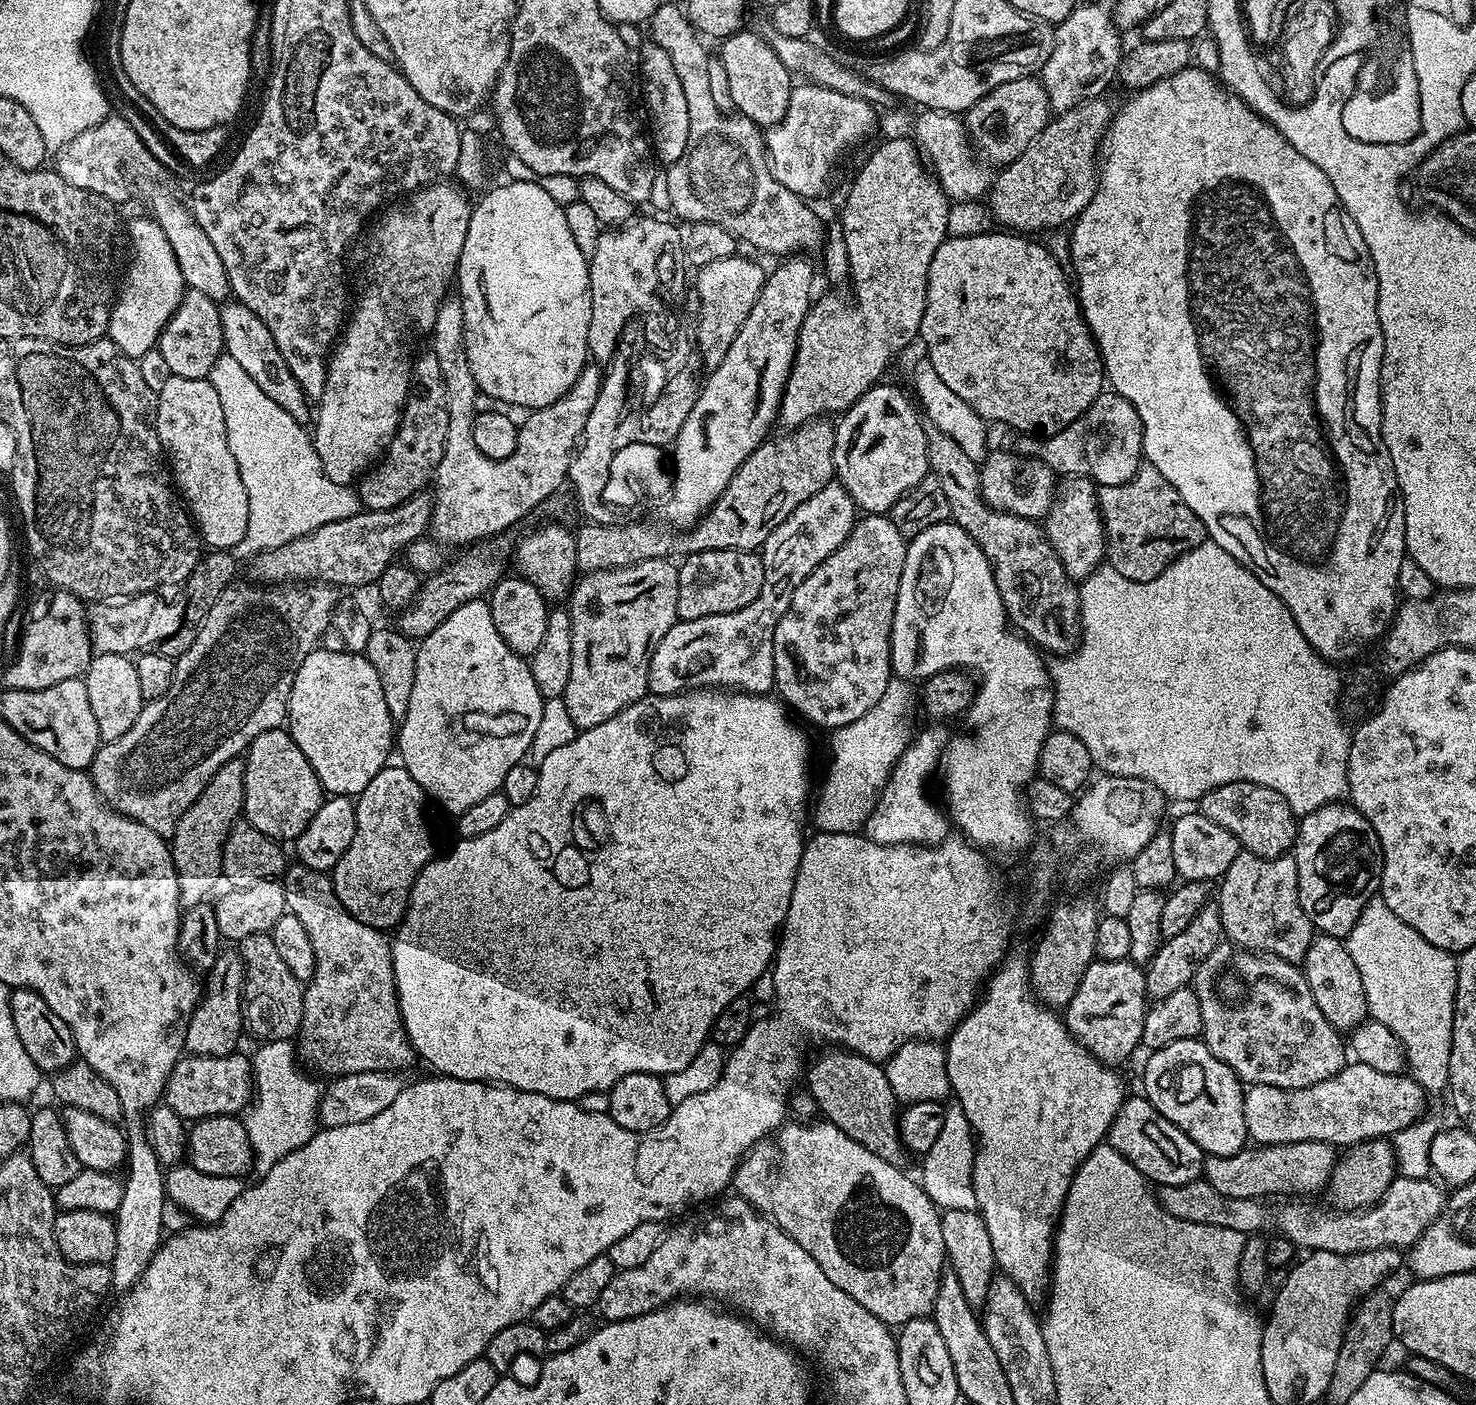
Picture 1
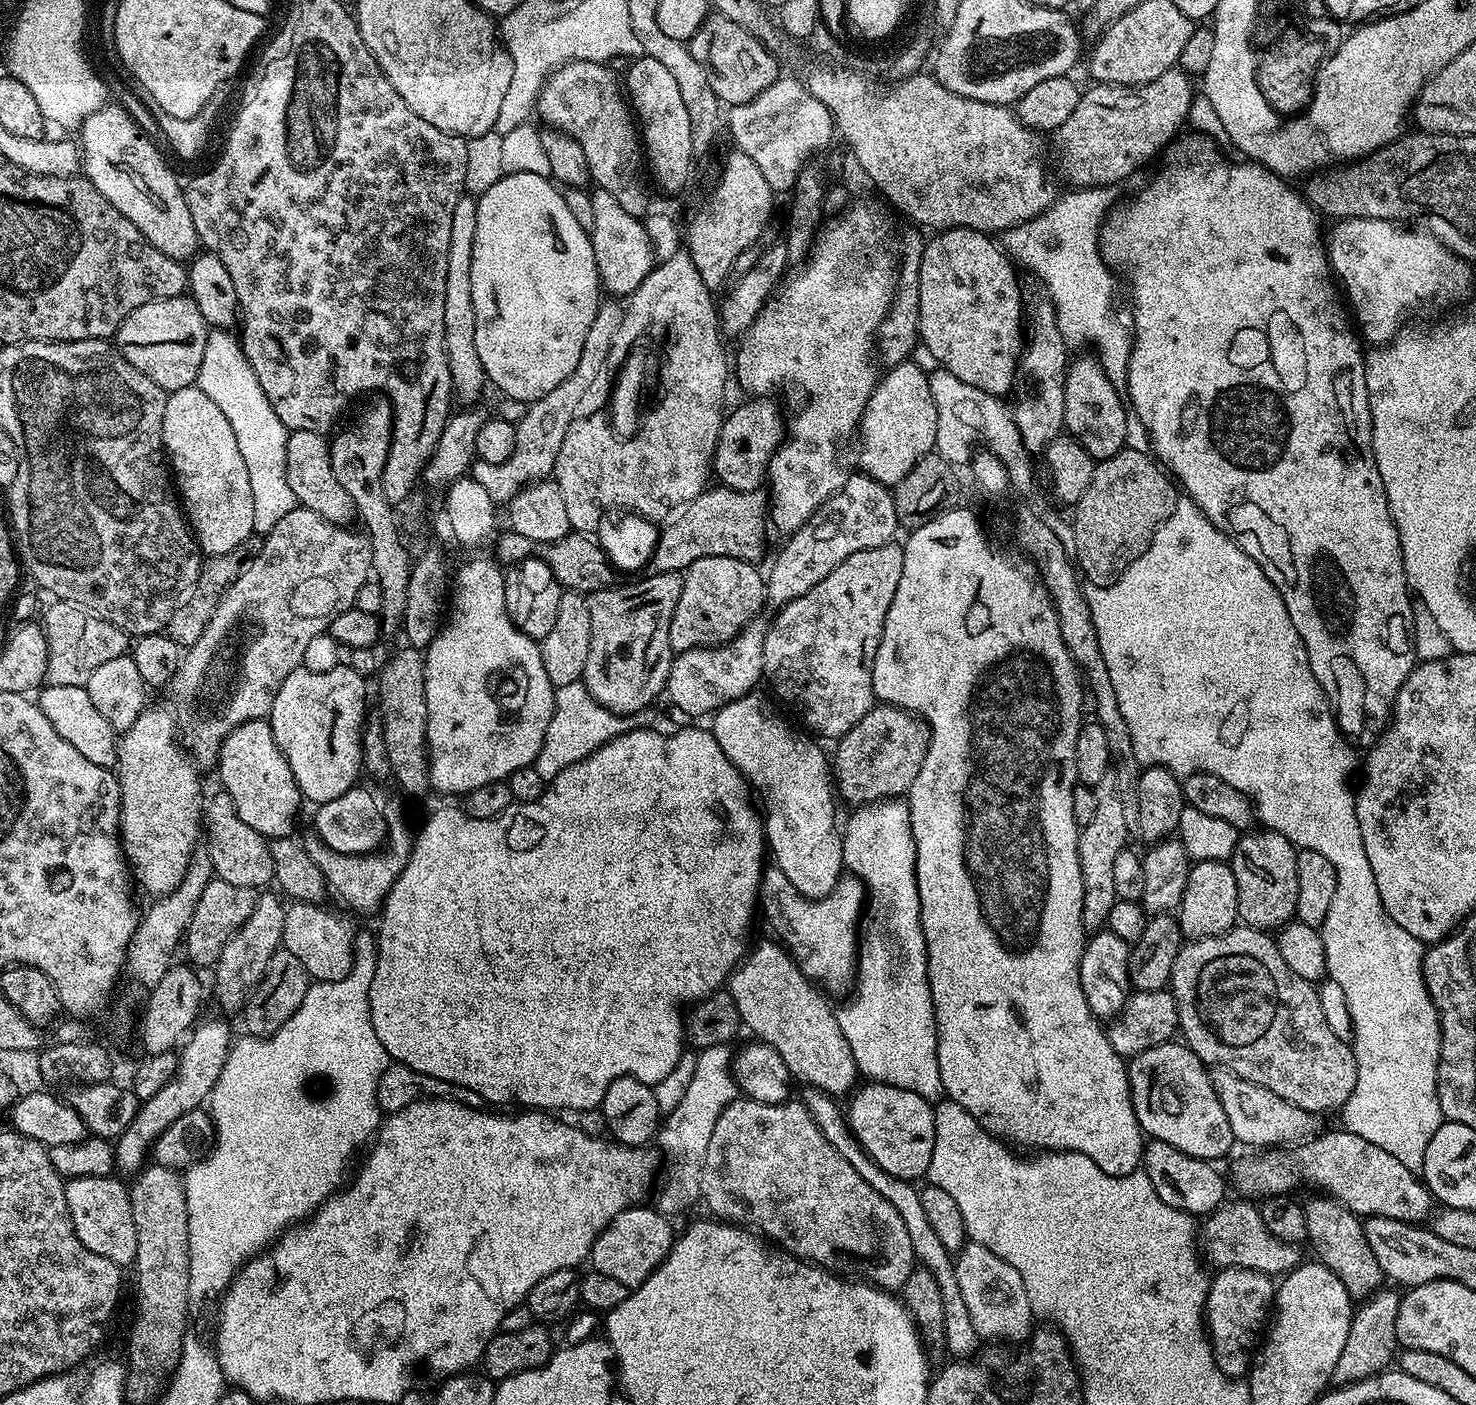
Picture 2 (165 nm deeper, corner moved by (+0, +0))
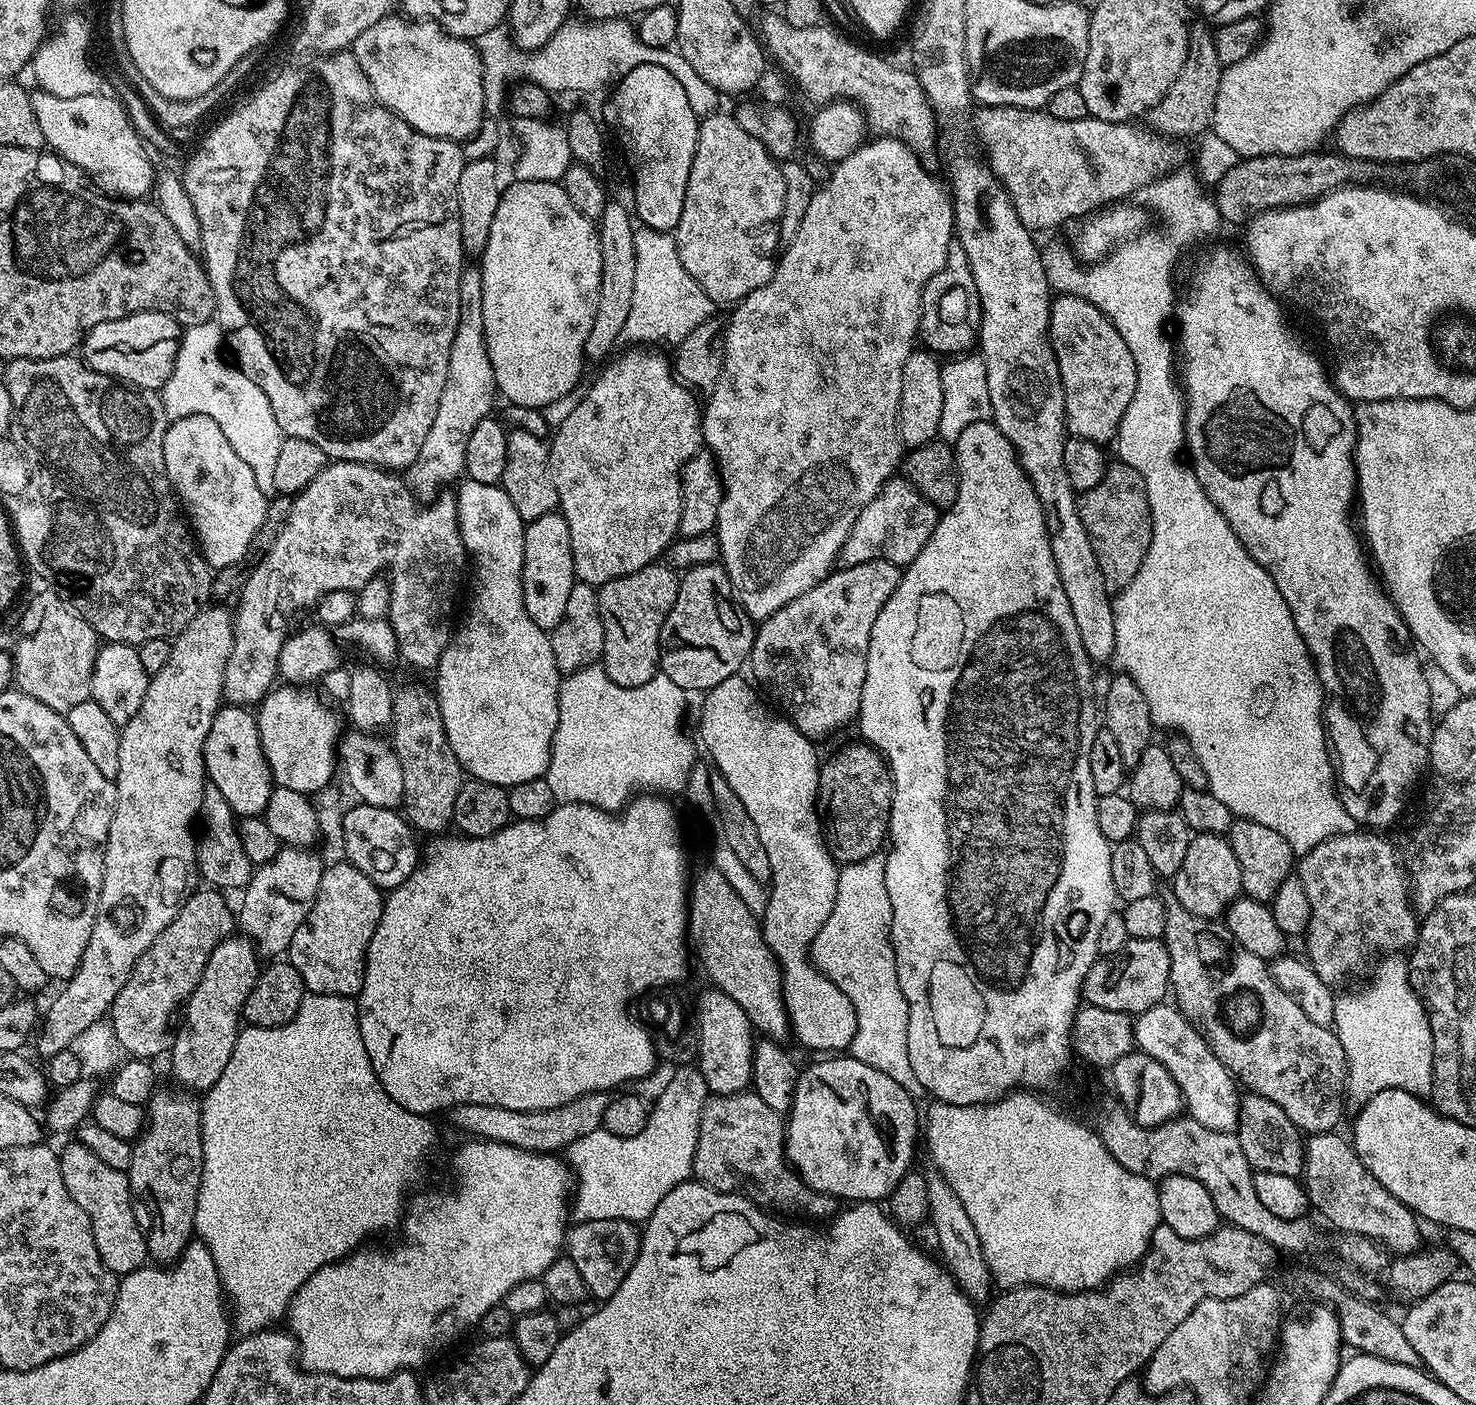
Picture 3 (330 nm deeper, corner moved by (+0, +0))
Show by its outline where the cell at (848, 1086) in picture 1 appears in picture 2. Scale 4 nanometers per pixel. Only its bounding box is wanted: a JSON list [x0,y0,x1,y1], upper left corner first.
[726,940,858,1098]

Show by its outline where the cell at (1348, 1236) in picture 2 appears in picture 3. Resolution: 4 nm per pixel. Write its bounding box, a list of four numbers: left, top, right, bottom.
[1234,1093,1305,1178]

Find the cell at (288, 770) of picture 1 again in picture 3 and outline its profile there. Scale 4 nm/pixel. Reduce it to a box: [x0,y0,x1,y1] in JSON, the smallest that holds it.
[204,706,274,817]

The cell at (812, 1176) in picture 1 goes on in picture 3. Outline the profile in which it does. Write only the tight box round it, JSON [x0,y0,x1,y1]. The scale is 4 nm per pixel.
[692,1090,838,1217]

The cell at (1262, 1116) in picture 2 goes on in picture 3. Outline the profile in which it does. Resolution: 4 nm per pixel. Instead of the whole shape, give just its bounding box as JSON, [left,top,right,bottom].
[1134,1002,1242,1133]

